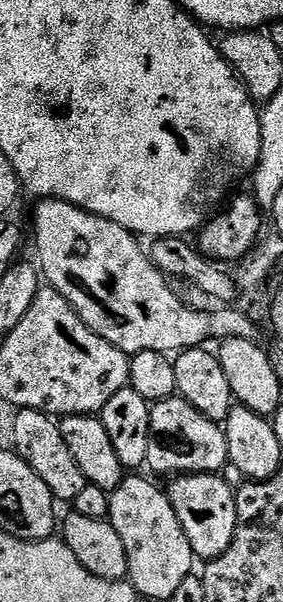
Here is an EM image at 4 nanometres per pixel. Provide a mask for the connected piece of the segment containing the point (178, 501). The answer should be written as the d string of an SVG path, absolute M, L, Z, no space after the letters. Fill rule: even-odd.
M218 473L208 475L179 474L168 486L168 494L180 517L180 525L199 560L218 559L229 549L238 528L238 497Z

